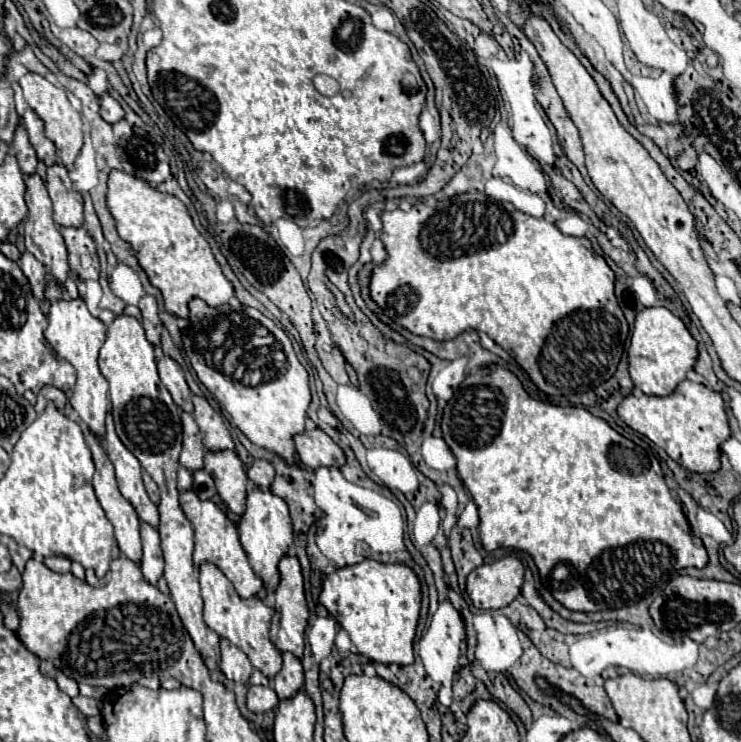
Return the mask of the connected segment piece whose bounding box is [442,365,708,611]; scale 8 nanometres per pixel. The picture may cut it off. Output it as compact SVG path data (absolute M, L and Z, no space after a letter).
M498 365L484 367L478 373L468 375L462 381L462 385L458 387L458 391L454 393L454 397L448 401L448 405L444 409L442 431L444 431L446 443L450 445L452 453L456 455L460 479L464 481L464 485L468 485L468 491L470 491L472 499L478 505L478 511L480 511L480 541L482 541L484 549L491 552L498 549L498 547L512 547L512 549L522 549L522 551L530 553L536 567L538 567L538 571L540 571L540 579L542 579L544 587L566 609L572 609L572 611L604 611L604 609L626 607L626 605L638 603L640 599L644 599L644 597L652 595L654 591L660 591L662 587L666 587L666 583L670 581L672 571L686 569L686 567L702 569L708 563L708 553L706 553L704 547L694 545L692 529L688 525L688 519L682 513L682 505L670 495L670 489L664 483L664 475L656 473L650 467L646 451L650 453L650 457L654 457L654 459L658 459L658 457L656 457L654 445L642 435L636 435L636 433L620 435L604 419L594 417L590 411L586 411L582 407L558 407L558 405L536 401L524 391L522 383L518 381L518 377L514 373L510 373L508 369L502 369Z

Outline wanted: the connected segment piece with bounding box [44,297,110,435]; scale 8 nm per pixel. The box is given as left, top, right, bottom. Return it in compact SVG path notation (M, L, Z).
M80 297L78 299L60 299L60 301L52 303L48 309L48 327L46 327L44 335L46 335L46 341L52 345L52 349L62 359L72 363L76 373L78 373L78 381L76 381L76 387L72 391L72 399L70 399L72 407L78 411L84 425L92 433L102 435L104 433L104 419L106 419L106 413L110 409L108 383L106 383L106 377L98 369L98 353L100 353L100 347L106 339L106 325L88 311L84 299L80 299Z

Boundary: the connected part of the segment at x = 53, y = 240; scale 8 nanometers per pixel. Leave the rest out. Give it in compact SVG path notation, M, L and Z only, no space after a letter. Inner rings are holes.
M38 173L26 175L26 205L28 205L28 217L26 217L26 251L30 251L38 261L42 261L50 273L58 279L64 281L68 277L68 259L66 259L66 245L64 239L58 231L58 225L52 219L52 201L48 197L46 185Z

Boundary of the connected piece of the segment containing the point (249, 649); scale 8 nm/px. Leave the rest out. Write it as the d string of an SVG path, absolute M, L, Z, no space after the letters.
M202 563L196 567L198 577L200 577L200 587L202 587L202 599L204 599L204 623L216 631L220 637L228 639L232 645L242 649L252 665L260 669L268 679L274 679L274 675L280 671L282 665L282 655L274 643L270 643L270 619L274 615L274 609L268 607L262 599L250 597L242 599L236 591L230 579L218 571L214 563Z

